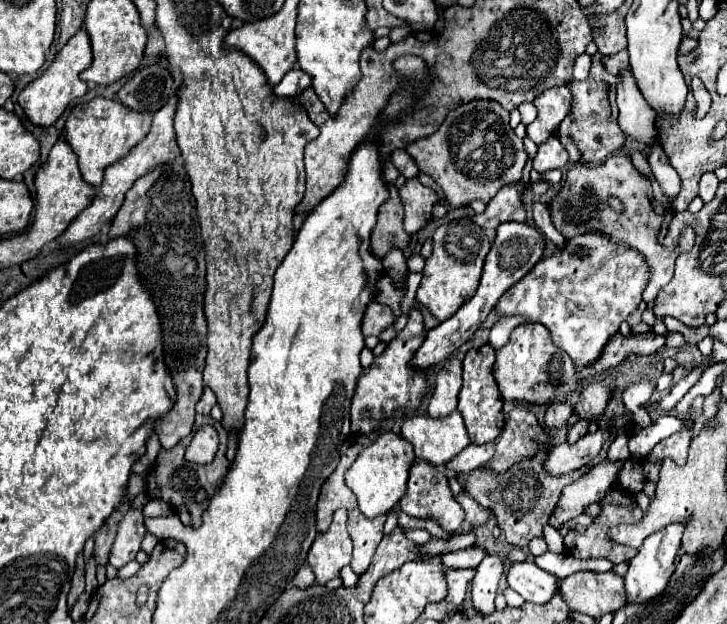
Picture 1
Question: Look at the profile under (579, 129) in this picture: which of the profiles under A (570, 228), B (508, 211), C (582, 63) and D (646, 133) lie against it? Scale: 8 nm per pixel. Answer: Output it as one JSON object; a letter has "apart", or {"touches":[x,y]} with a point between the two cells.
{"A":{"touches":[596,164]},"B":"apart","C":{"touches":[588,72]},"D":{"touches":[617,107]}}

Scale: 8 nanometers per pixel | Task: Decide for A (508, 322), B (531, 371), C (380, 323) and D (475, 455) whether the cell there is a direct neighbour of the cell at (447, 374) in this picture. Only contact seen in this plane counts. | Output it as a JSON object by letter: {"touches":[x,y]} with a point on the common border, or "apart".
{"A":"apart","B":"apart","C":"apart","D":"apart"}

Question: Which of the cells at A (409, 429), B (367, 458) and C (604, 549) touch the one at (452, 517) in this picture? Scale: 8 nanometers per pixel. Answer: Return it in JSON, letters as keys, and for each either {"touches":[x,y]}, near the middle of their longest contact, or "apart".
{"A":{"touches":[430,463]},"B":{"touches":[406,482]},"C":"apart"}

